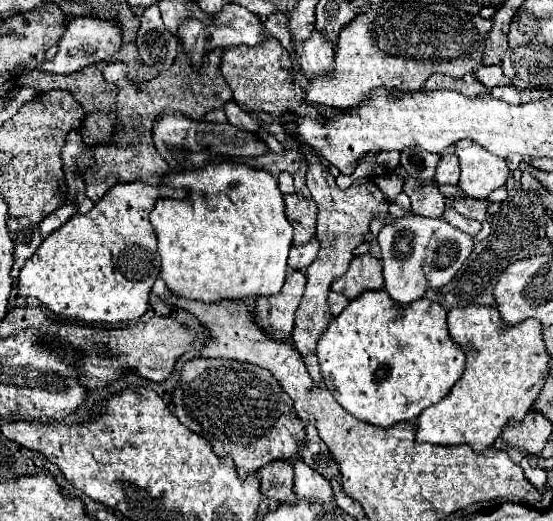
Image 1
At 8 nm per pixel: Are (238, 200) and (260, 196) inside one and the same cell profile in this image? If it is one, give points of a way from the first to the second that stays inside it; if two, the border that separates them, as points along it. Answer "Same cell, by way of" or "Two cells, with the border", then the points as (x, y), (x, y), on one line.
Same cell, by way of (248, 206)

